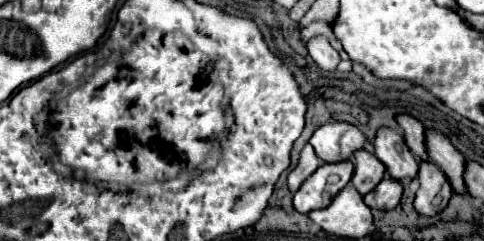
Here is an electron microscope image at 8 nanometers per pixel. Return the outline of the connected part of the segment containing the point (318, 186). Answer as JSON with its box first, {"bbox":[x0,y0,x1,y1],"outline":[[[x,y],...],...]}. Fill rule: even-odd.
{"bbox":[294,160,354,214],"outline":[[[350,160],[338,164],[322,164],[312,176],[304,180],[300,190],[294,194],[294,208],[300,214],[326,208],[334,196],[350,182],[352,172],[354,166]]]}

